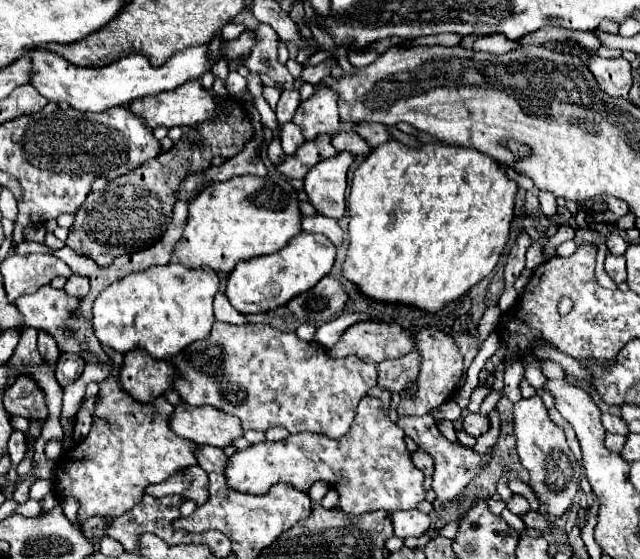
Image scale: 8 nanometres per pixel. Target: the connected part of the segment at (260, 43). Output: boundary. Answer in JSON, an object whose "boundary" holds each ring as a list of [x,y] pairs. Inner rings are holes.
{"boundary":[[[258,23],[256,31],[254,31],[254,41],[256,43],[254,43],[252,55],[242,65],[246,65],[252,73],[264,71],[274,81],[282,83],[286,90],[294,89],[295,79],[290,75],[290,71],[286,69],[286,65],[282,65],[278,61],[276,47],[278,47],[280,39],[278,39],[278,35],[274,35],[274,29],[266,27],[264,23]]]}

